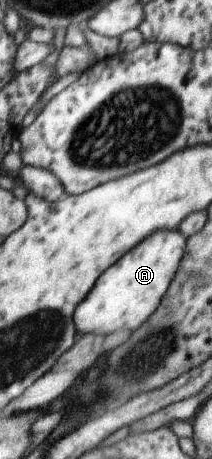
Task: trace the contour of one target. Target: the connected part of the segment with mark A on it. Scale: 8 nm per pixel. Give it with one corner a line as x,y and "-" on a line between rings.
178,230
156,232
156,236
148,236
142,243
132,248
124,260
118,260
96,280
96,288
82,300
80,308
76,308
76,330
80,334
96,334
106,337
113,332
127,329
135,330
156,310
166,288
172,282
180,256
184,254
187,238

